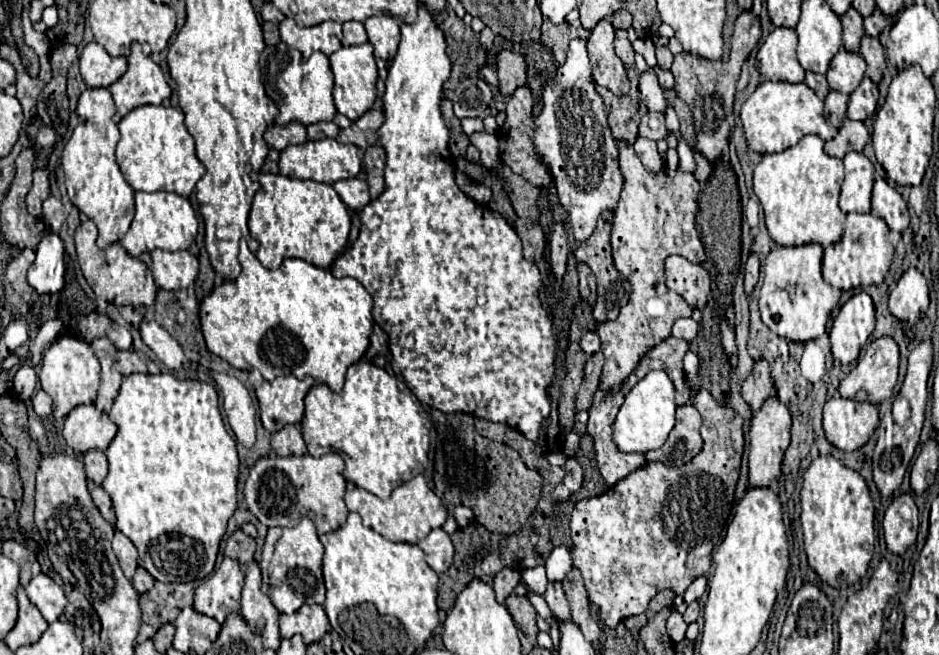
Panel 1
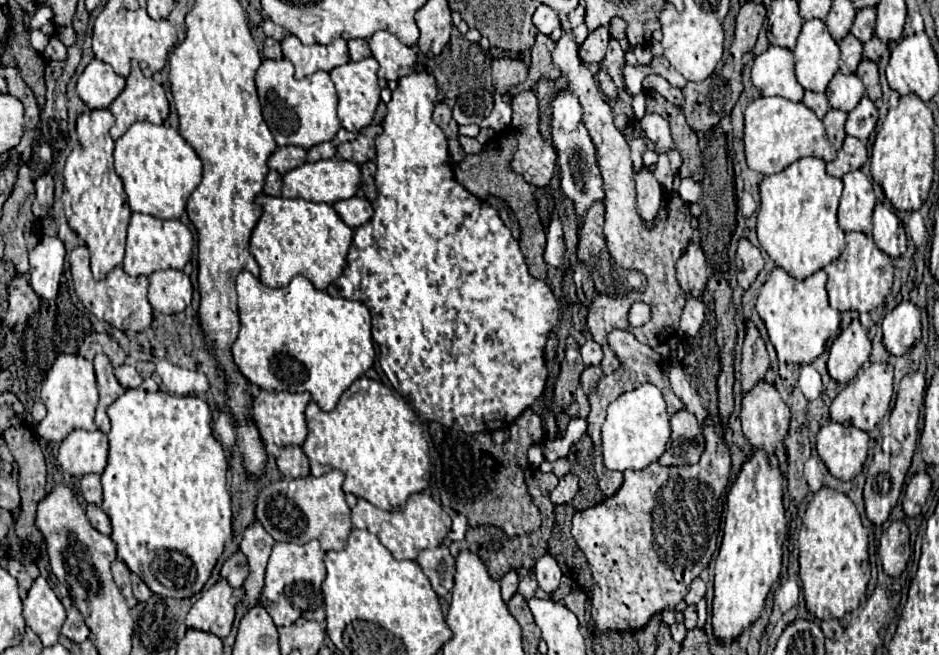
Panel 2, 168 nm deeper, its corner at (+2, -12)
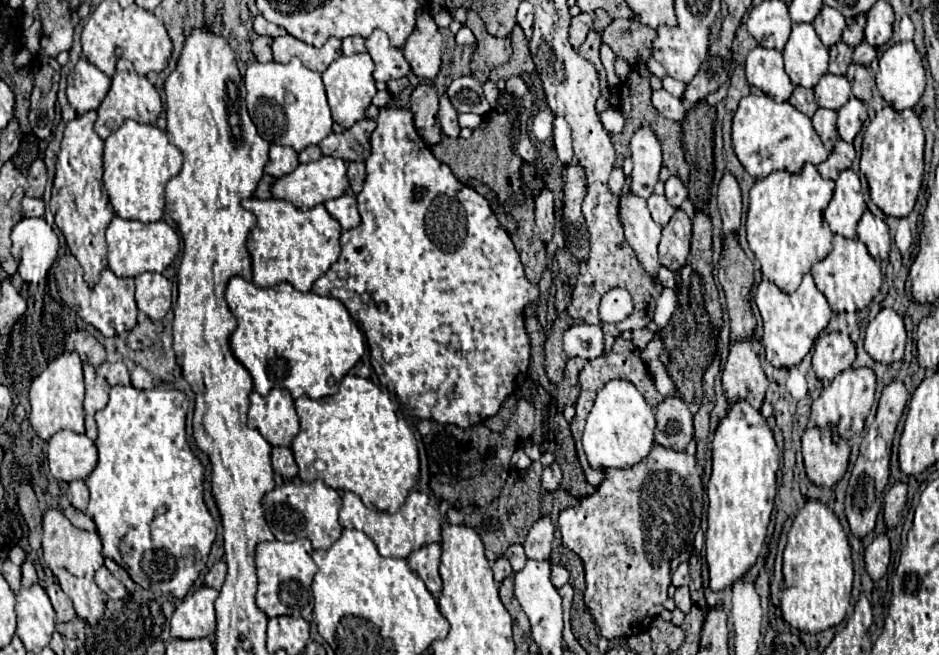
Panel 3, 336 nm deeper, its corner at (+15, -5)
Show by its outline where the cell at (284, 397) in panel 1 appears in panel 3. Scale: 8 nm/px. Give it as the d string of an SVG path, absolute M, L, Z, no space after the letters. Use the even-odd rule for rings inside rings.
M272 389L268 395L250 393L248 427L262 433L270 445L290 447L298 433L300 421L294 409L294 399L288 389Z

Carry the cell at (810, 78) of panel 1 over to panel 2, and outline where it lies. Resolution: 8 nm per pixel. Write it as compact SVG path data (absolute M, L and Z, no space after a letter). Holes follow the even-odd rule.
M807 90L805 92L805 98L803 98L803 104L815 112L817 118L823 118L829 110L829 102L827 102L827 96L825 94L817 94L817 92L811 92Z

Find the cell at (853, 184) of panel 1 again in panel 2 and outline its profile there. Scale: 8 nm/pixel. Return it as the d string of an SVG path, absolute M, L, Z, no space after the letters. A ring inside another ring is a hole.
M861 170L843 176L843 196L839 204L839 226L845 232L871 234L871 214L875 208L875 194L871 178Z

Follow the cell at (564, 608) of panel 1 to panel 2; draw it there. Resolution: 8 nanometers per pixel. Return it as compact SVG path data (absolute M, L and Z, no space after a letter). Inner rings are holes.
M545 554L545 556L541 556L541 558L535 562L533 572L535 572L535 576L537 576L539 586L541 586L547 594L553 592L553 590L557 590L557 586L559 586L559 578L561 578L561 574L563 574L553 554Z

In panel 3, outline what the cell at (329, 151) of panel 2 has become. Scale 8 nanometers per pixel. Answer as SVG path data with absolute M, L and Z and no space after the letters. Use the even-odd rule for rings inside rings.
M310 145L310 147L306 147L304 151L300 151L300 155L298 155L300 163L316 161L316 159L320 159L320 157L322 157L322 153L320 153L320 147L318 147L318 145Z

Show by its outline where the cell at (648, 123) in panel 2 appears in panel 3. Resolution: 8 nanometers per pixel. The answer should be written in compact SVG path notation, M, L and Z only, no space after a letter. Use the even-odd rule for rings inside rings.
M640 127L632 141L632 185L630 189L640 197L650 197L654 193L654 185L658 183L658 173L662 167L662 143L650 127Z

